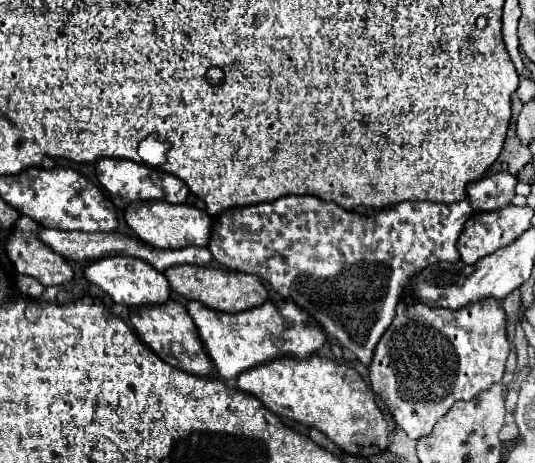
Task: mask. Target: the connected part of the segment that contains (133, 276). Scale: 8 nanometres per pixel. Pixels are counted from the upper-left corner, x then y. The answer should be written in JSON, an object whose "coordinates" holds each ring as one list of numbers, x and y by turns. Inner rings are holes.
{"coordinates":[[109,256,93,262,85,268,85,276,91,284,105,290,117,304,123,306,159,306,165,304,171,296,171,286,163,272,149,266,149,262,143,262,135,256]]}

